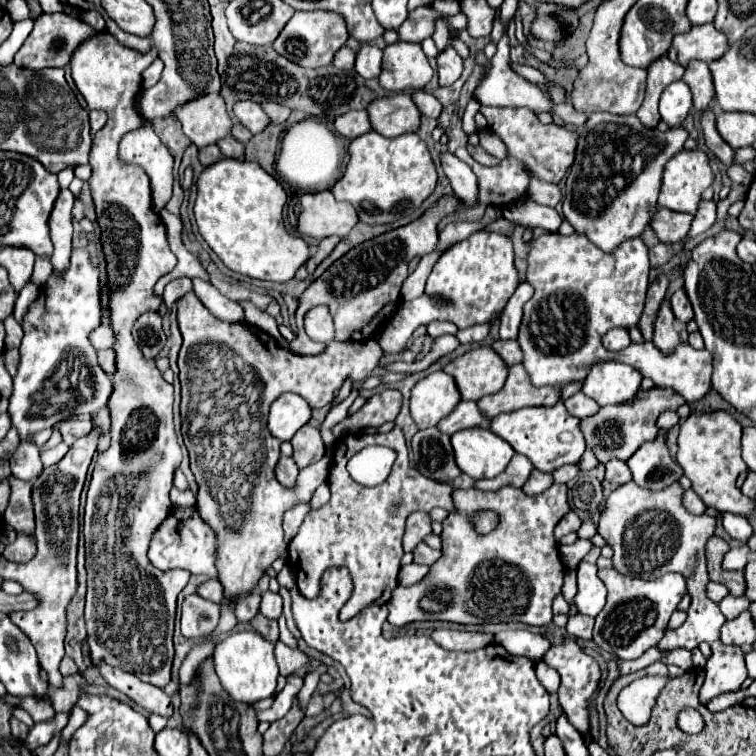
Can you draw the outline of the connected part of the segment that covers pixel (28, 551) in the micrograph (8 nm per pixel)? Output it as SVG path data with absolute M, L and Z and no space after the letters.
M19 531L15 543L5 547L3 557L9 559L9 561L15 561L15 563L25 563L35 555L35 551L37 551L37 547L35 547L33 535L25 533L25 531Z

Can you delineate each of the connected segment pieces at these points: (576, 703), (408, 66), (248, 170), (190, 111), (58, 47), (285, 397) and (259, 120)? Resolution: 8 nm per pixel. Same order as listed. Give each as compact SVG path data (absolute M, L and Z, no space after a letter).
M565 639L565 643L561 645L555 645L551 647L545 655L543 655L543 661L553 667L559 675L561 675L561 687L559 687L559 703L561 707L565 709L567 713L567 719L573 719L573 723L577 723L577 729L587 733L587 699L593 695L593 691L597 689L599 685L599 665L593 657L589 657L575 641L571 639Z
M397 41L383 49L383 69L379 83L387 91L423 89L433 77L433 69L417 43Z
M223 157L205 167L195 185L195 221L199 233L231 271L283 283L309 259L307 243L301 237L291 237L283 227L285 189L257 161Z
M217 91L179 105L175 117L181 121L183 133L197 145L198 150L227 137L233 125L225 101Z
M41 13L35 19L35 27L29 33L27 41L23 43L23 47L15 53L15 63L27 69L43 69L43 67L67 67L71 61L71 55L75 53L75 49L91 39L97 37L101 31L93 29L89 23L75 19L67 13Z
M283 393L269 409L269 431L279 441L289 441L311 419L311 407L295 393Z
M237 101L233 105L233 115L237 121L241 121L253 135L255 133L261 133L267 125L269 125L269 119L267 115L263 113L261 105L259 103L253 103L253 101Z

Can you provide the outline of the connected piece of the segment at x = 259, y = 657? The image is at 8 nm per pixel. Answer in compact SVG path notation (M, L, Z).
M239 631L239 633L225 637L215 647L213 663L215 663L215 673L217 673L223 689L235 701L255 705L263 697L271 697L275 693L279 671L277 671L277 663L275 663L275 655L273 655L273 643L267 641L259 633Z

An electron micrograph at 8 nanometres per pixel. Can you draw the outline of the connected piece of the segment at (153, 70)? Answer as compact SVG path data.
M159 59L153 61L153 65L149 69L145 69L143 73L143 87L153 87L159 79L161 79L161 71L163 71L163 63Z

